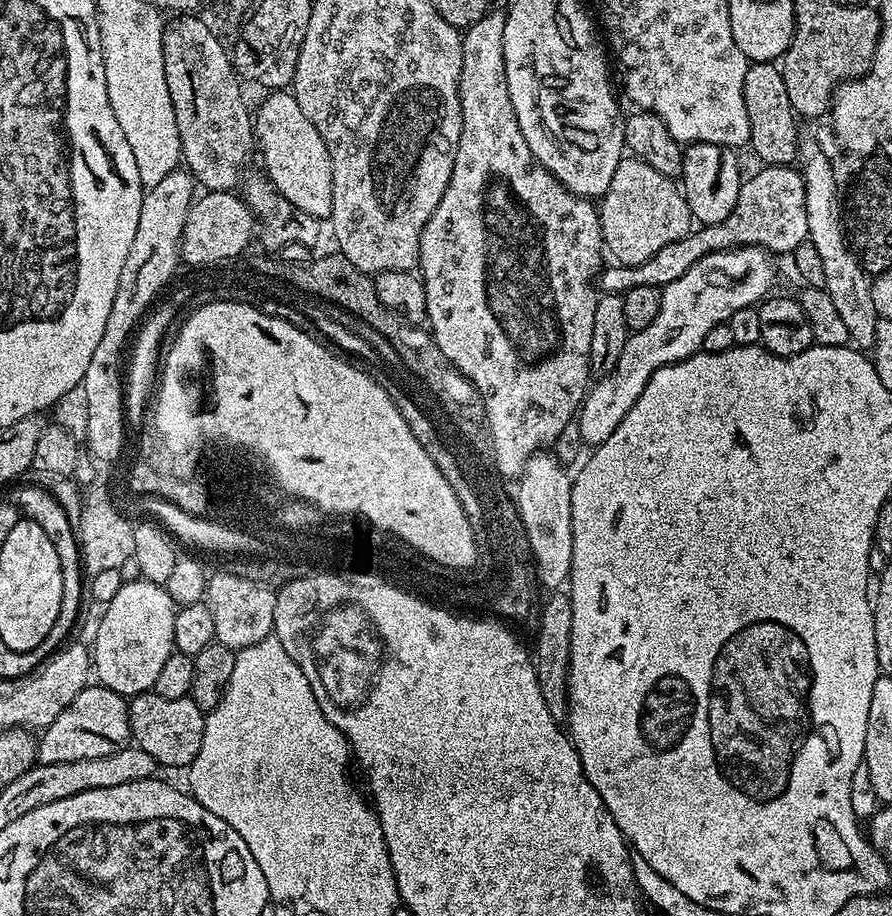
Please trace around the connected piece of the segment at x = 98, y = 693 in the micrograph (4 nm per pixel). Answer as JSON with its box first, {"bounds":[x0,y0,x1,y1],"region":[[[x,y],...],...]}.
{"bounds":[36,682,132,764],"region":[[[99,682],[89,683],[50,722],[50,726],[39,733],[36,745],[36,758],[42,764],[58,762],[78,762],[82,758],[106,758],[106,754],[114,754],[118,750],[129,747],[132,740],[130,718],[128,717],[128,700],[105,688]]]}

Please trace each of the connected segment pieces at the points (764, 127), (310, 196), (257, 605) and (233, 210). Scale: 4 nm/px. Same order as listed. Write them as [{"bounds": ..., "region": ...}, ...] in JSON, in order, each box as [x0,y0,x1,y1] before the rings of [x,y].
[{"bounds":[744,62,798,166],"region":[[[752,62],[746,70],[744,83],[746,118],[750,118],[750,148],[768,166],[788,166],[798,156],[798,117],[790,106],[790,94],[786,94],[786,82],[782,82],[779,67],[772,62]]]},{"bounds":[254,90,334,222],"region":[[[272,90],[254,112],[254,136],[258,141],[258,156],[264,159],[263,171],[271,185],[299,212],[310,214],[321,222],[332,215],[334,202],[334,174],[330,166],[330,154],[322,134],[314,130],[314,122],[302,114],[291,91]]]},{"bounds":[206,572,276,650],"region":[[[232,572],[209,575],[206,603],[214,617],[215,643],[239,650],[249,648],[273,635],[274,602],[276,592],[248,576],[235,576]]]},{"bounds":[180,191,258,265],"region":[[[235,191],[230,192],[209,192],[203,193],[204,197],[197,199],[193,203],[191,210],[188,211],[188,217],[186,218],[186,226],[182,230],[182,238],[180,239],[180,258],[185,265],[223,265],[225,262],[235,261],[235,256],[240,256],[248,248],[248,243],[254,240],[254,237],[258,232],[258,221],[255,216],[252,215],[251,210],[248,209],[247,204],[244,203],[243,199]]]}]

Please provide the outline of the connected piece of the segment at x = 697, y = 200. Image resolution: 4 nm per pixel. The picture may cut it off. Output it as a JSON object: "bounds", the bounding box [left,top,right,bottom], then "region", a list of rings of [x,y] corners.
{"bounds":[678,144,742,225],"region":[[[689,144],[684,148],[682,174],[678,180],[697,225],[722,222],[722,218],[727,218],[730,210],[734,210],[734,202],[738,202],[738,190],[742,183],[740,160],[736,155],[733,149],[721,148],[718,144]]]}

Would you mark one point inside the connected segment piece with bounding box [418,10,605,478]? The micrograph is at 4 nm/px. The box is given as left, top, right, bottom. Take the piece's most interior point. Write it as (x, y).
(509, 258)

